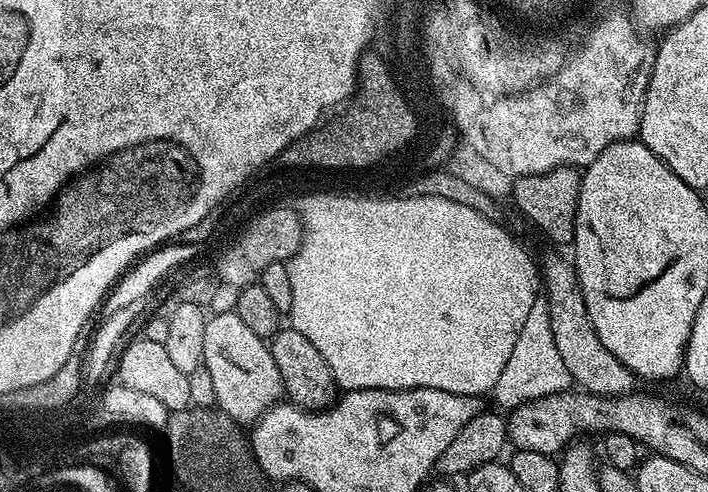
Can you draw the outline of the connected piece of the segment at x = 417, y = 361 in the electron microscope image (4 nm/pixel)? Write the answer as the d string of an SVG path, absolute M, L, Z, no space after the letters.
M335 194L332 198L324 198L320 202L320 206L309 206L305 210L307 221L307 237L304 244L293 254L291 261L294 266L289 267L290 287L296 291L296 307L294 309L294 327L300 332L306 334L306 338L310 338L314 342L314 346L320 348L323 356L328 357L328 365L330 370L335 372L337 381L342 382L345 389L354 388L446 388L450 394L466 394L467 396L487 397L493 391L495 382L502 376L504 364L509 361L511 348L518 339L520 324L525 322L527 310L534 305L538 297L536 291L536 280L538 284L538 264L532 260L528 260L528 256L524 252L520 252L520 248L516 244L512 244L512 240L508 236L504 236L504 232L498 226L495 220L486 220L482 214L472 212L470 206L458 206L457 204L449 204L446 198L434 198L433 196L407 196L406 198L398 198L397 200L376 199L367 194L361 196L342 196Z

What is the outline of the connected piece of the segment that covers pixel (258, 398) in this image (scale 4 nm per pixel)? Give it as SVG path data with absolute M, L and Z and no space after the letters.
M234 310L208 316L204 339L204 362L214 381L214 394L220 411L248 426L281 403L285 395L278 362L274 362L271 347L266 340L254 334Z

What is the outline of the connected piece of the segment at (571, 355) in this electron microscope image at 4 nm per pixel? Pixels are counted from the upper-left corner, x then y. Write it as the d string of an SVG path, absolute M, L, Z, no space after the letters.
M552 260L542 268L542 280L547 284L545 295L550 308L550 327L556 349L573 381L583 390L597 396L620 396L629 393L636 377L601 344L597 331L586 312L585 299L577 280L575 267L568 261Z

